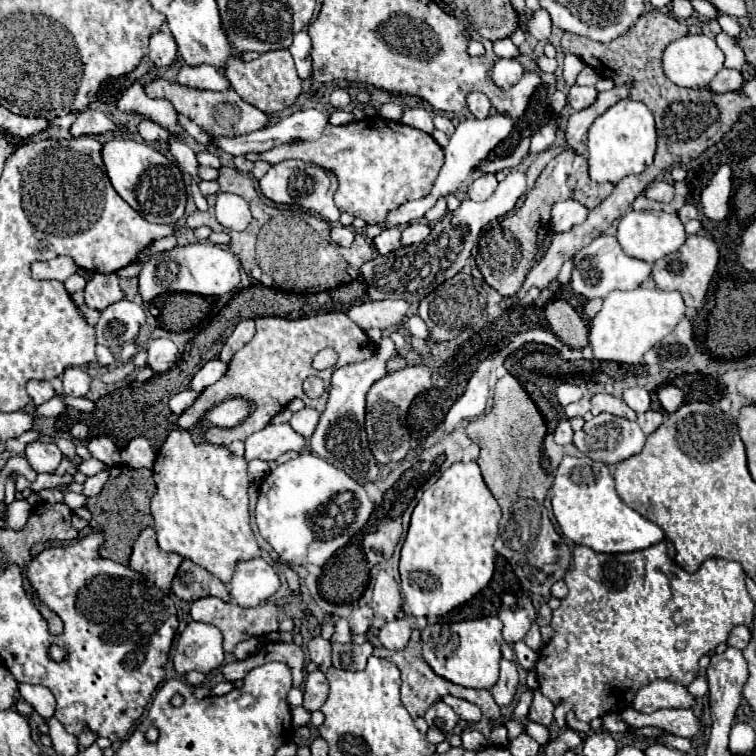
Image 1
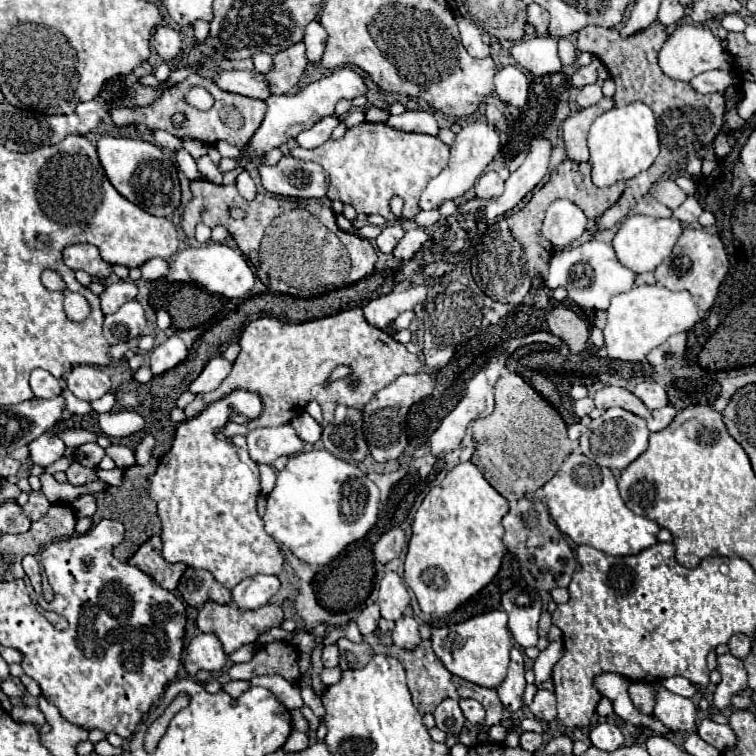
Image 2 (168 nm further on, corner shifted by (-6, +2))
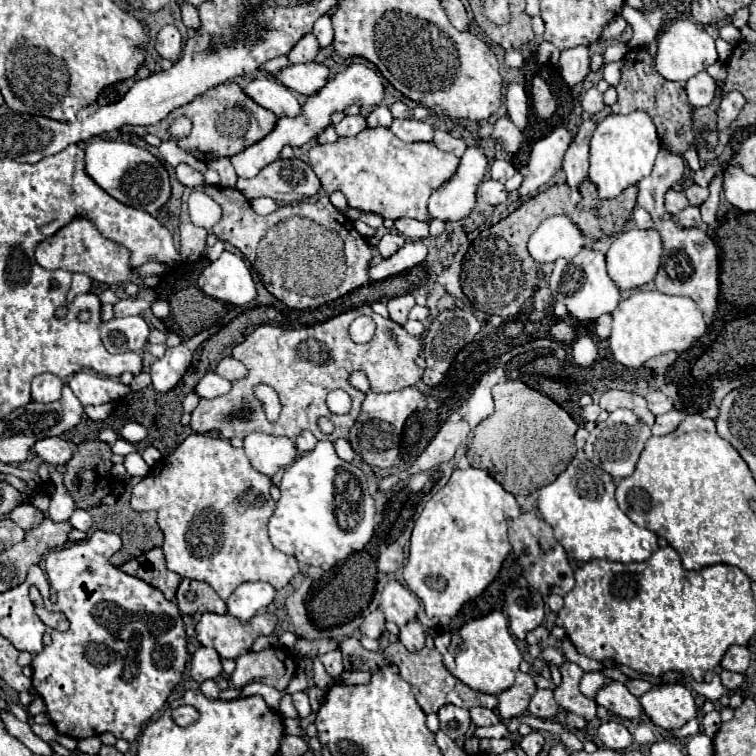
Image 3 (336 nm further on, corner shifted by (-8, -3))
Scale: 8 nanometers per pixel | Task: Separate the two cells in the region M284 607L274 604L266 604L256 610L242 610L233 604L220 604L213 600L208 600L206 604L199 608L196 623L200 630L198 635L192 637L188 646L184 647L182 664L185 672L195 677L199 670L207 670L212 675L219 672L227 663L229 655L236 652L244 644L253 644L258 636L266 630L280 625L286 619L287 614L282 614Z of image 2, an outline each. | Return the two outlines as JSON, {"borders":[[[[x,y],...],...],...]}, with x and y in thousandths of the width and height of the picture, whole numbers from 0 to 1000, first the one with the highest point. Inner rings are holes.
{"borders":[[[[275,794],[272,799],[263,804],[259,824],[265,835],[288,841],[296,862],[299,862],[299,866],[304,866],[319,854],[323,854],[323,852],[337,851],[341,841],[352,836],[352,833],[370,829],[380,816],[380,812],[373,812],[373,807],[377,807],[377,804],[362,799],[352,799],[345,804],[339,804],[339,807],[320,807],[311,798],[291,799],[282,794]]],[[[265,835],[254,843],[249,854],[243,856],[241,878],[245,889],[258,896],[263,886],[274,886],[280,893],[290,889],[300,877],[303,866],[299,866],[288,841]]]]}

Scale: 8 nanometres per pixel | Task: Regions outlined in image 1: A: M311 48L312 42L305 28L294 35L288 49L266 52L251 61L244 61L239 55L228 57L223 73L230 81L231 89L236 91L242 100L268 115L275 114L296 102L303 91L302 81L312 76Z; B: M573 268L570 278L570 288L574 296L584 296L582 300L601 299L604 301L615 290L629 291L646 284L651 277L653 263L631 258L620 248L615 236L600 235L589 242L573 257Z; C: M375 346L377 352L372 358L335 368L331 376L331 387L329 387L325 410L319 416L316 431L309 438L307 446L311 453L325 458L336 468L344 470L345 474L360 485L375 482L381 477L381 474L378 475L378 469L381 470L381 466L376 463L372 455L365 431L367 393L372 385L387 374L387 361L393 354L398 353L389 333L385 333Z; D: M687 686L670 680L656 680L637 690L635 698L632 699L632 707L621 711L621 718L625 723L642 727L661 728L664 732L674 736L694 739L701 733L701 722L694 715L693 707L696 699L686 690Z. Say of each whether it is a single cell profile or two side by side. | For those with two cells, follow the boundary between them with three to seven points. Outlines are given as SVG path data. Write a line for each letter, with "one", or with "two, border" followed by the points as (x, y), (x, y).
A: two, border (288, 49), (297, 75), (302, 80)
B: one
C: one
D: two, border (631, 707), (644, 713), (650, 713), (665, 707), (688, 707), (691, 709)

